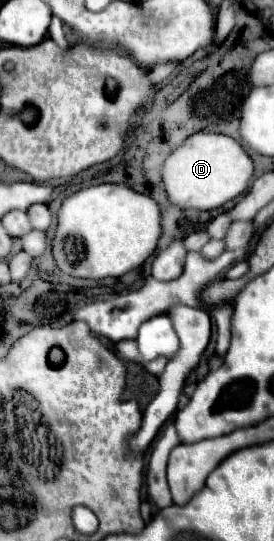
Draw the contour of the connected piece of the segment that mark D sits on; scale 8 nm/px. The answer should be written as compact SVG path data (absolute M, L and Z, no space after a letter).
M197 132L175 148L161 166L167 200L181 210L215 210L245 192L253 176L253 162L243 146L223 134Z

